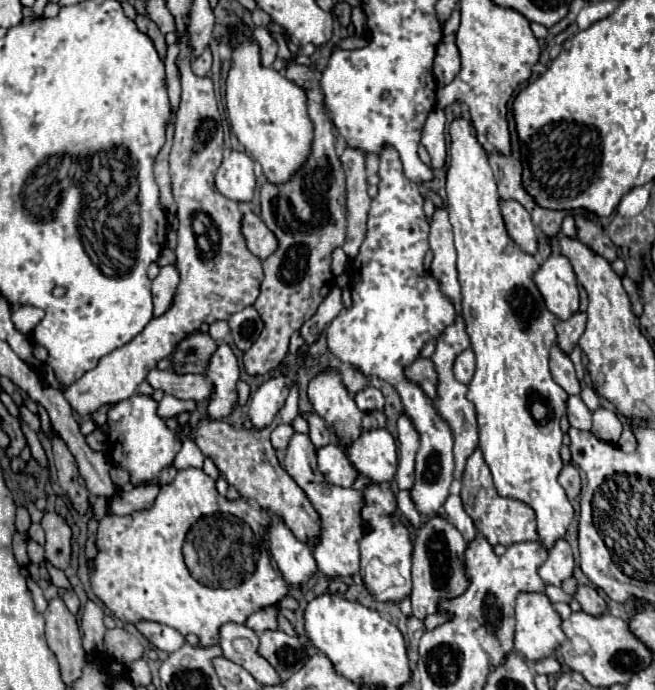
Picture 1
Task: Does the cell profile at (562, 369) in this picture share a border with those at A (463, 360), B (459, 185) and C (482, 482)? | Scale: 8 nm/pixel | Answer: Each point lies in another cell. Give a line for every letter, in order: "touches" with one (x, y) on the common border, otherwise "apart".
A: apart
B: touches (552, 375)
C: apart

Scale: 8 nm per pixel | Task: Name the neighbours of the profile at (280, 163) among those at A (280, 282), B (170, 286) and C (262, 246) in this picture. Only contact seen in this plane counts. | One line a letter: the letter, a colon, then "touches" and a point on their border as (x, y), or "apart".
A: touches (310, 120)
B: apart
C: apart

